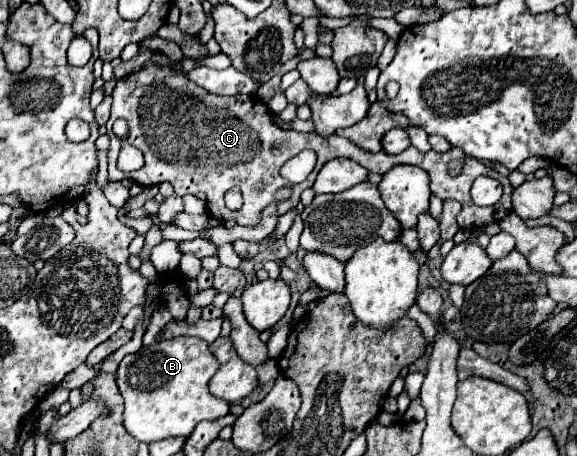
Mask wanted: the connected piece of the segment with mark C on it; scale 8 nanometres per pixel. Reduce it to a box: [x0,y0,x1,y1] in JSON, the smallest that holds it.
[106,60,512,230]

